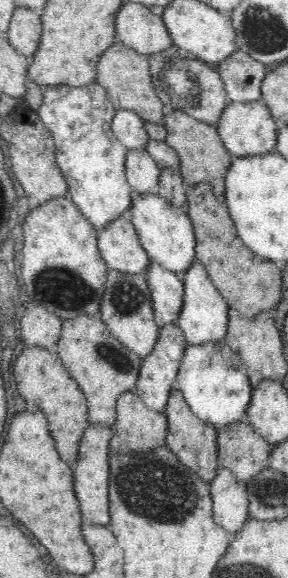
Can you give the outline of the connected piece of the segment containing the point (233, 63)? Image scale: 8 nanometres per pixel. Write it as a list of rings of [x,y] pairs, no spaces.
[[[238,48],[215,67],[221,75],[229,102],[261,100],[261,85],[267,74],[262,62]]]

